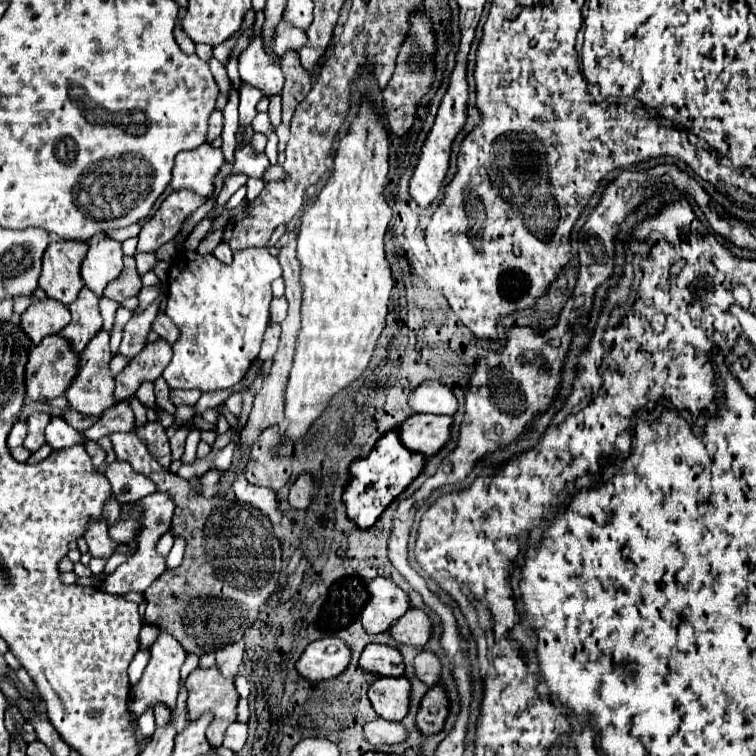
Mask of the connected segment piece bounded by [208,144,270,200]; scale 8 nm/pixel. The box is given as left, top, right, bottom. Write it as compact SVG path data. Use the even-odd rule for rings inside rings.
M244 144L244 146L236 146L234 150L234 160L232 162L224 162L224 166L220 168L220 174L216 174L214 178L214 192L208 200L214 200L220 190L222 190L222 184L228 176L234 176L234 174L246 174L246 176L254 176L254 178L262 178L262 172L268 168L268 158L266 154L256 154L250 144Z

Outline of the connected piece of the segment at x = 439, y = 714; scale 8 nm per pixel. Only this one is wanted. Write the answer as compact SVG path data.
M432 686L420 700L416 726L422 736L438 734L448 716L448 698L442 686Z

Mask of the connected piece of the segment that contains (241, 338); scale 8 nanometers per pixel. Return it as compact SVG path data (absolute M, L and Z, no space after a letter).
M252 248L234 254L232 264L222 264L212 254L198 254L182 250L176 254L170 266L169 297L165 314L180 330L174 342L174 358L164 370L164 380L170 388L198 388L200 392L214 392L238 384L246 374L248 366L258 358L262 334L270 324L270 284L282 276L282 268L276 256L270 256L266 248Z

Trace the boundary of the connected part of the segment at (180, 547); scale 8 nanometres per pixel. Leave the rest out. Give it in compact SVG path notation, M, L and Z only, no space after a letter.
M178 538L176 540L176 544L172 546L172 550L170 550L170 554L166 556L166 566L170 568L174 568L174 566L178 566L180 562L182 562L182 552L184 552L184 542Z

